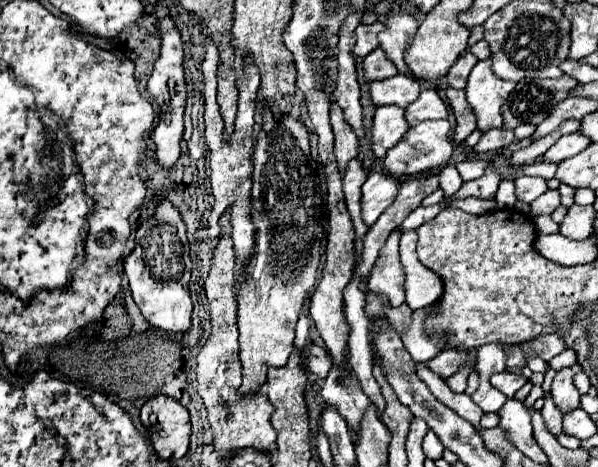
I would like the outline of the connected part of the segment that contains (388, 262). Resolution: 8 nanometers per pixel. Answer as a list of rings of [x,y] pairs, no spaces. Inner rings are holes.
[[[395,230],[379,250],[377,262],[369,276],[369,290],[383,294],[389,302],[403,302],[403,270],[399,264],[399,230]]]

